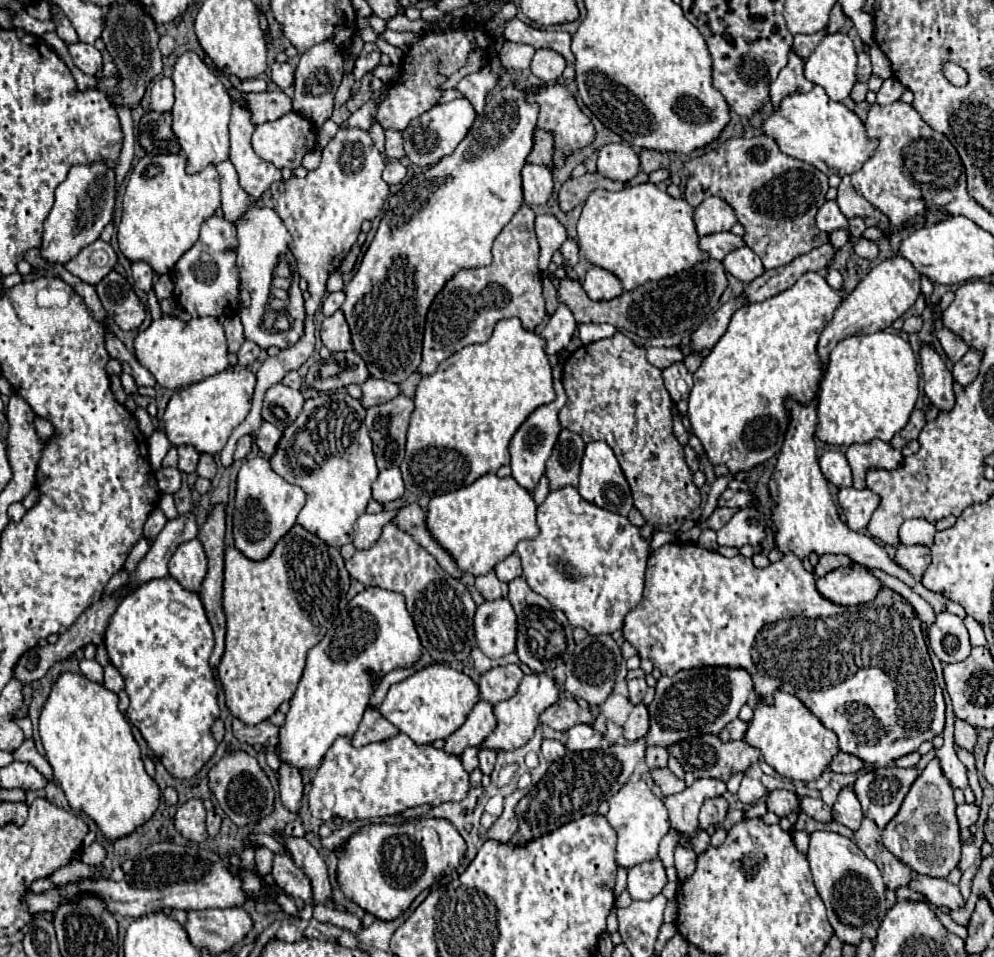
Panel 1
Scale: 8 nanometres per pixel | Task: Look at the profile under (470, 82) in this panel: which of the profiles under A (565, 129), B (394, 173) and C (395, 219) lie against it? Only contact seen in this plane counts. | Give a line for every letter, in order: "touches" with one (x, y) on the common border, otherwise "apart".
A: apart
B: apart
C: touches (484, 102)

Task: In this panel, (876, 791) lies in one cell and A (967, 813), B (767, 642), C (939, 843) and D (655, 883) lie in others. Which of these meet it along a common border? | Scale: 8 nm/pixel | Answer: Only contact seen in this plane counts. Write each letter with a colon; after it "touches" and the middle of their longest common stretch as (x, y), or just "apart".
A: apart
B: touches (884, 765)
C: touches (901, 802)
D: apart

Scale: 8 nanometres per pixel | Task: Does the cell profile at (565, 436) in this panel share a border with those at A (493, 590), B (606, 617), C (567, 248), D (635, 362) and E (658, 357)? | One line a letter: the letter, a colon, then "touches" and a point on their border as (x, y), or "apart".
A: apart
B: touches (563, 486)
C: apart
D: touches (576, 432)
E: apart

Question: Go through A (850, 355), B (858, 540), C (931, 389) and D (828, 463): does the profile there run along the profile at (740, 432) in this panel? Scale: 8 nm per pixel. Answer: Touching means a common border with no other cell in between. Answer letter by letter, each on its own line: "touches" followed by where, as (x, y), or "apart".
A: touches (819, 383)
B: touches (790, 416)
C: apart
D: apart

